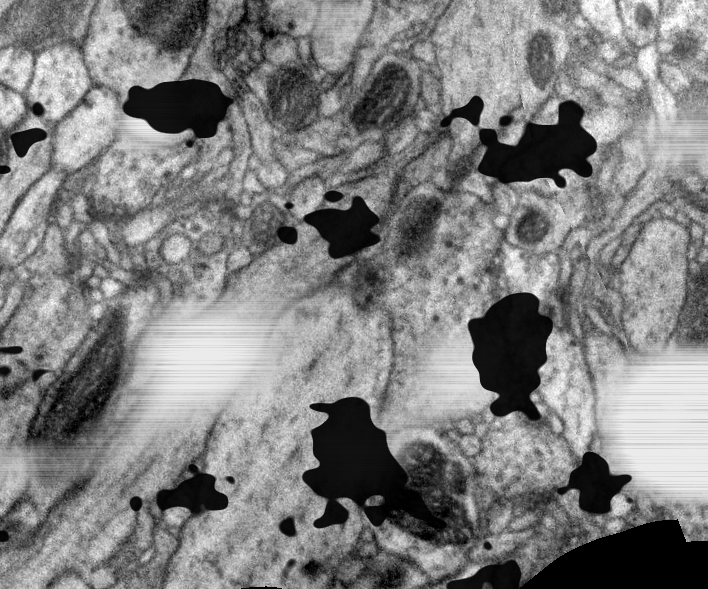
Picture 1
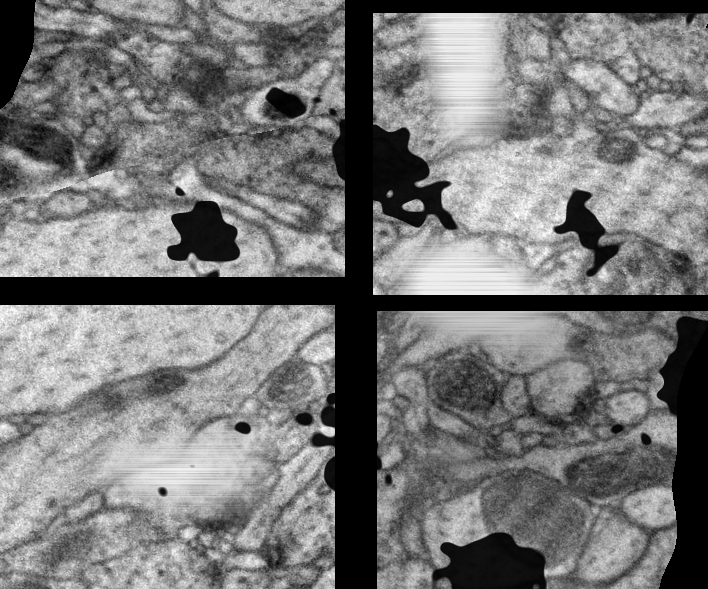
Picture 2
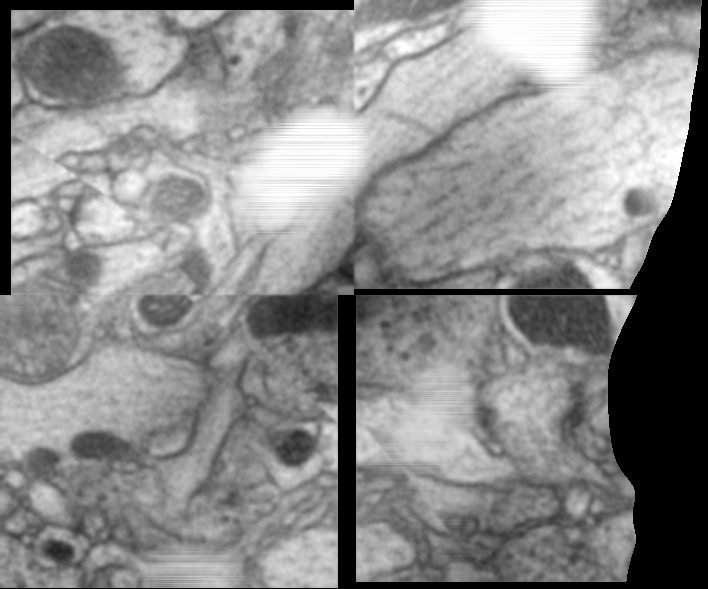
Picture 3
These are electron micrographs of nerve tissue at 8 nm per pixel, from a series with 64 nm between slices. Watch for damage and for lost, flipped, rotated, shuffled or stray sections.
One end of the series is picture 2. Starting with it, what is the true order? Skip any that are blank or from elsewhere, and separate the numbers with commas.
2, 1, 3

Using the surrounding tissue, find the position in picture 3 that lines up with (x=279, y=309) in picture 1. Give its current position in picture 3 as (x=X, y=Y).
(x=373, y=171)

